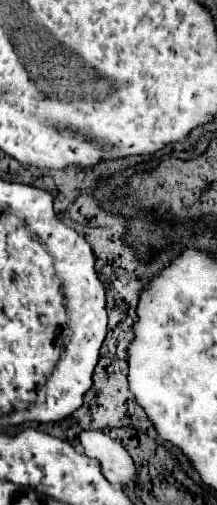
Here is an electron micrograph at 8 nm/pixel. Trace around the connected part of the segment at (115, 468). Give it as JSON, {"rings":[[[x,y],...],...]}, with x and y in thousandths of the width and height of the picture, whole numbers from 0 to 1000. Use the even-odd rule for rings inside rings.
{"rings":[[[378,853],[359,861],[369,889],[387,901],[442,909],[470,925],[470,941],[525,960],[618,960],[627,949],[627,929],[608,917],[608,905],[571,885],[535,873],[516,873],[488,857],[470,853]]]}

